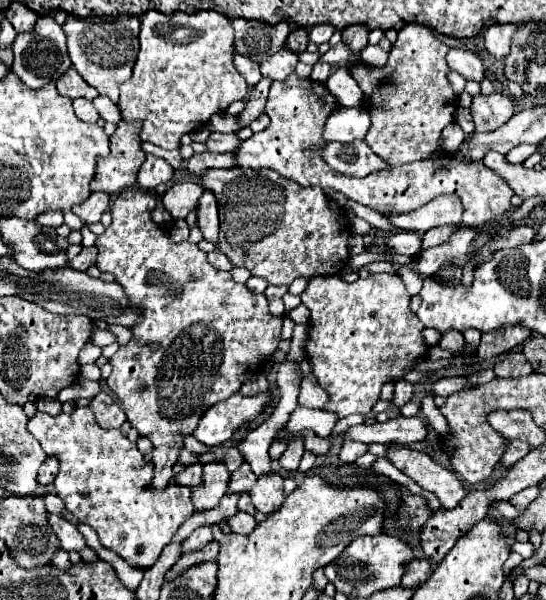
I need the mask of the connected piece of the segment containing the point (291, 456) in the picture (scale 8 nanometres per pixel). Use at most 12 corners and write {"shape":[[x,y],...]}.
{"shape":[[300,440],[288,444],[278,462],[294,472],[300,466],[304,444]]}

